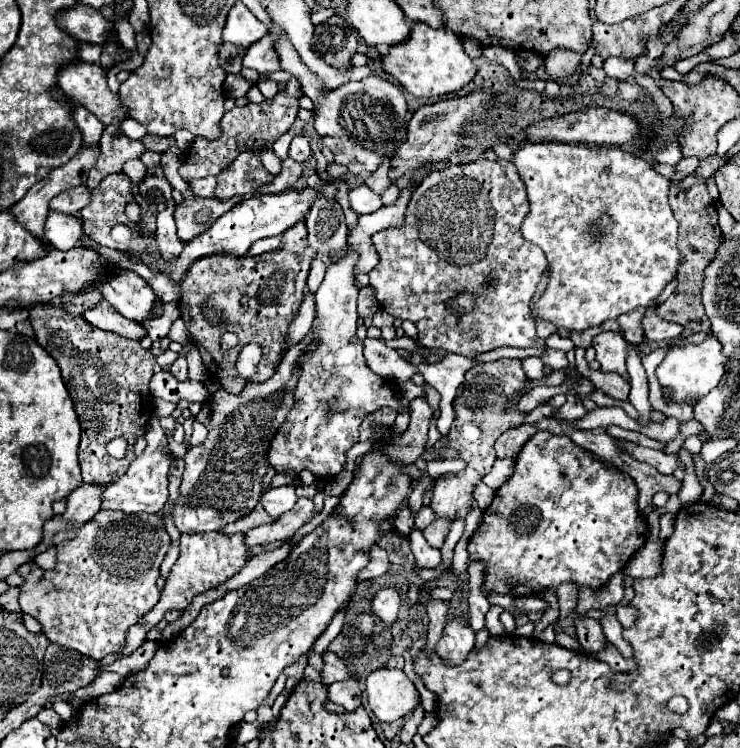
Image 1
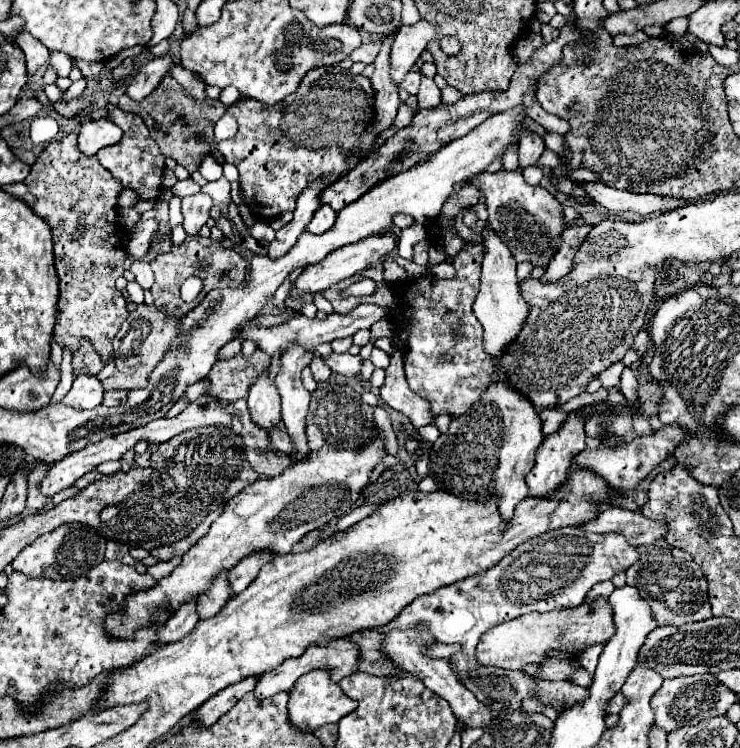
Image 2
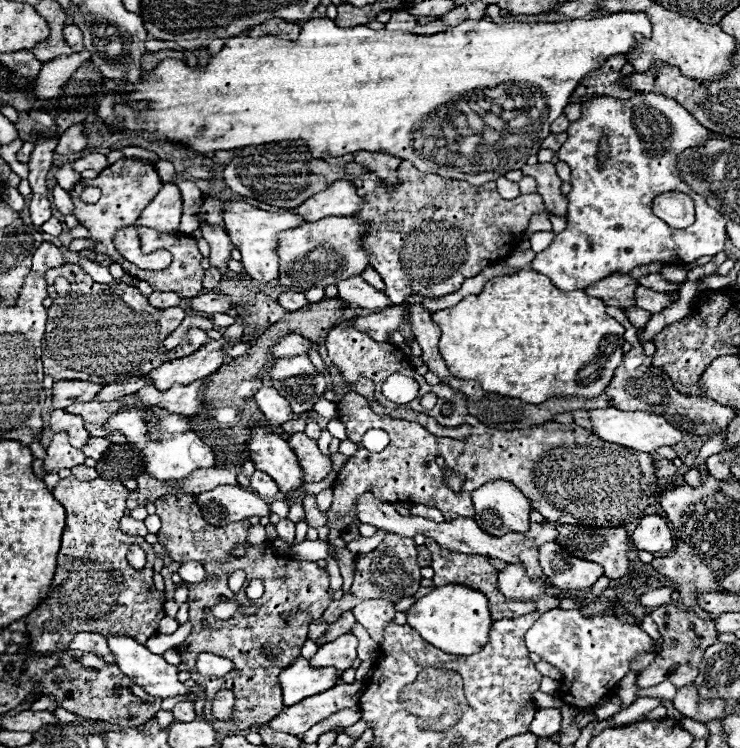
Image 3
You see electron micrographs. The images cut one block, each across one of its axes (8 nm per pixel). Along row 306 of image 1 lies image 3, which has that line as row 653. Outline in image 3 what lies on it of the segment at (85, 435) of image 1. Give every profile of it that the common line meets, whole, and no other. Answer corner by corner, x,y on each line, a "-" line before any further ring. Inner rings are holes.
70,476
60,480
52,494
62,502
68,516
50,596
40,608
26,616
32,654
52,656
66,650
42,646
42,632
64,632
68,636
76,636
80,630
104,636
130,634
136,642
146,644
146,640
158,632
158,622
164,618
164,598
154,588
154,572
150,566
136,572
126,562
126,552
132,544
140,544
146,550
148,564
154,564
156,560
152,546
144,538
124,536
118,530
130,492
122,486
122,482
104,478
80,482

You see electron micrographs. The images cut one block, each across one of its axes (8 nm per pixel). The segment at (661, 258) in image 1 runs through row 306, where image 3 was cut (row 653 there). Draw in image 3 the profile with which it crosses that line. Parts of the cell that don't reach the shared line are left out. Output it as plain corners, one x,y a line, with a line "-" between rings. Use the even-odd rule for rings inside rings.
554,608
554,610
544,612
534,622
534,626
526,632
526,646
530,652
538,654
546,662
550,662
562,670
564,678
562,678
560,692
562,692
562,696
566,696
566,698
562,698
566,704
574,704
578,708
594,708
594,706
598,706
598,702
602,702
602,698
606,694
610,694
618,686
622,676
630,672
630,662
638,654
648,652
652,648
652,640
640,626
618,620
614,616
614,612
606,612
602,616
594,616
588,620
588,618
582,618
580,610

